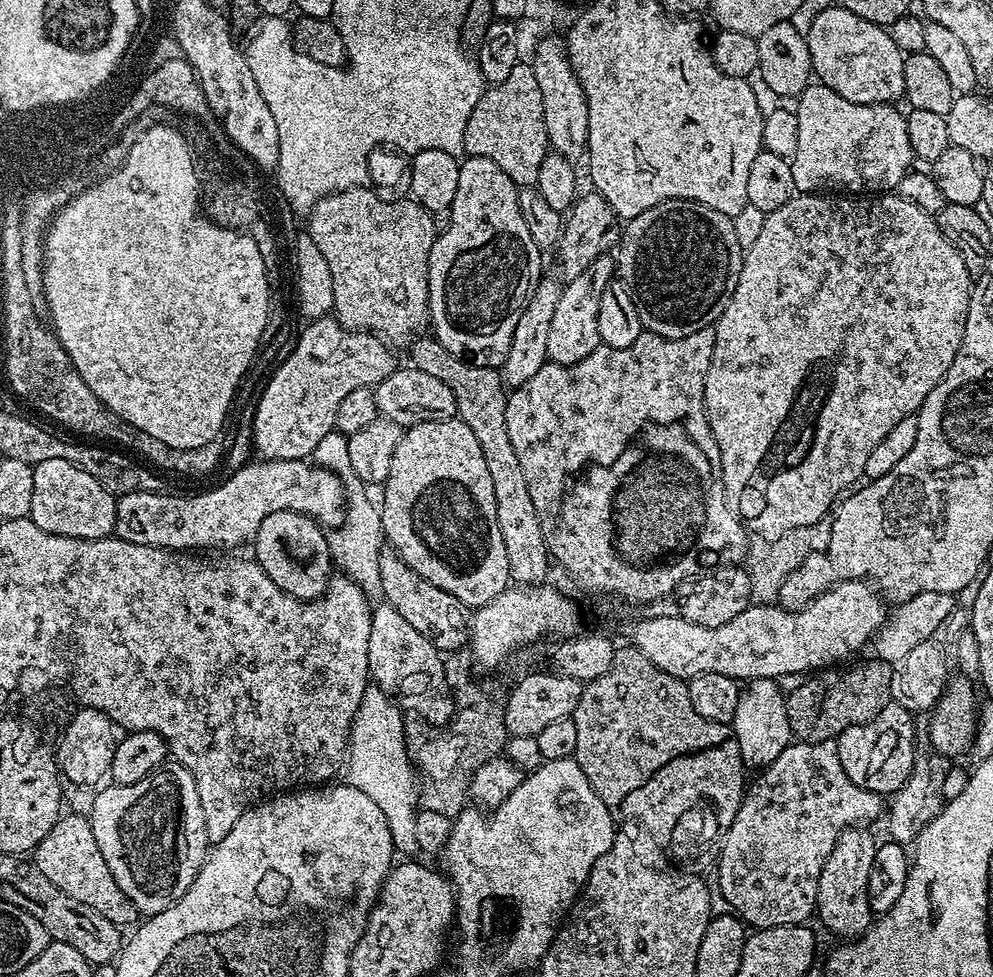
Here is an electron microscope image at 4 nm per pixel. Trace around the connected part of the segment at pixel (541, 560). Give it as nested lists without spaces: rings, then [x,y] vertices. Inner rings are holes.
[[[431,334],[415,337],[411,341],[411,348],[411,367],[426,370],[426,374],[434,374],[434,378],[442,378],[442,382],[450,386],[450,394],[454,394],[456,403],[456,416],[466,422],[470,430],[474,430],[474,438],[478,438],[482,446],[486,470],[490,470],[490,478],[494,482],[494,506],[498,510],[498,530],[502,530],[502,543],[506,545],[506,562],[510,562],[509,577],[516,584],[541,583],[547,577],[544,575],[548,572],[550,557],[542,538],[538,510],[534,510],[522,466],[518,466],[518,454],[514,454],[514,446],[510,446],[510,434],[506,430],[508,392],[503,375],[497,369],[474,366],[459,360]]]

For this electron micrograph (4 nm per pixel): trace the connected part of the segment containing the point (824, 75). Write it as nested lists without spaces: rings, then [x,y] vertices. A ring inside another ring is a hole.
[[[829,6],[809,22],[806,35],[815,79],[834,90],[834,94],[842,94],[846,102],[892,104],[903,97],[905,53],[894,46],[887,27],[866,22],[866,18],[858,18],[858,14],[850,14],[845,8]]]

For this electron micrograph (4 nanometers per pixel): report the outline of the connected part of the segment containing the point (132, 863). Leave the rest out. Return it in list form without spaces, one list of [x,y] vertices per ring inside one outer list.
[[[173,763],[172,768],[168,767],[161,766],[133,784],[109,783],[108,788],[101,787],[101,792],[92,800],[90,819],[98,850],[102,850],[102,858],[106,858],[110,874],[114,874],[114,882],[122,886],[122,894],[134,902],[140,914],[155,914],[178,902],[178,898],[190,890],[210,851],[202,818],[202,802],[194,778],[181,764]]]

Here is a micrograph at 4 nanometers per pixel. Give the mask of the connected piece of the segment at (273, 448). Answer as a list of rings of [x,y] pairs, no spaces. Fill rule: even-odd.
[[[331,315],[303,326],[305,328],[296,342],[294,340],[288,356],[272,369],[255,401],[251,447],[257,457],[266,460],[308,460],[318,442],[334,431],[338,402],[342,402],[342,398],[353,390],[372,388],[382,383],[398,367],[396,356],[392,353],[395,351],[372,332],[351,332]]]

